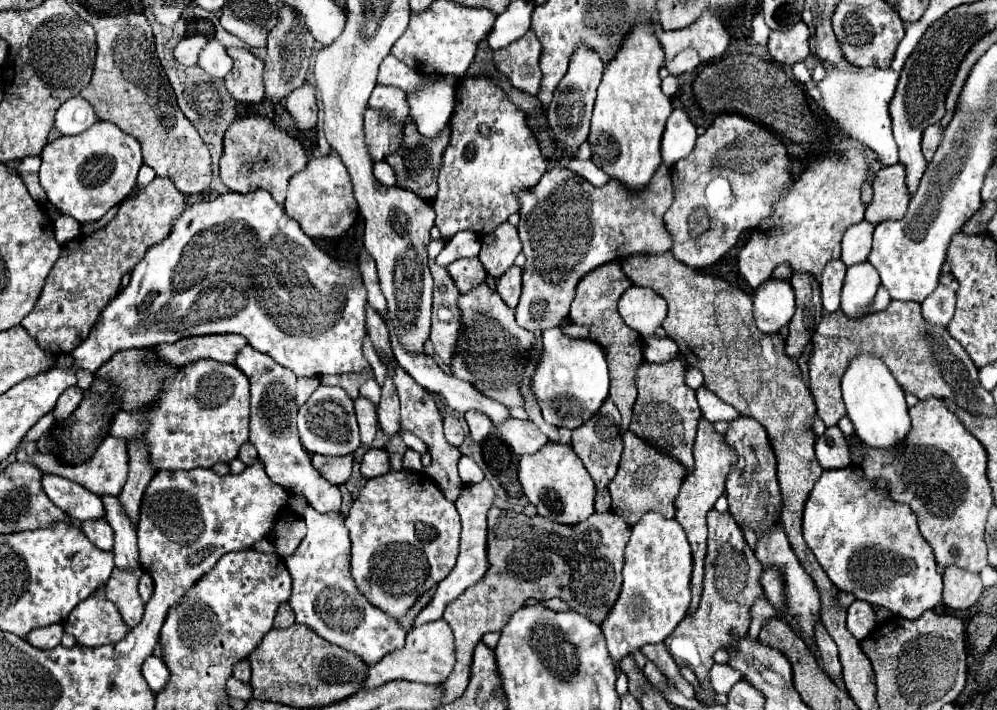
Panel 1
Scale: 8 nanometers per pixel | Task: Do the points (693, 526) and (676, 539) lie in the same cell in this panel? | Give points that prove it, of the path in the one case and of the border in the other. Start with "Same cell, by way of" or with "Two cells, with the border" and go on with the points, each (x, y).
Two cells, with the border (674, 518), (682, 525), (682, 528), (686, 533), (688, 542), (691, 546), (694, 563), (691, 581), (692, 601), (690, 607), (688, 608), (687, 614)

